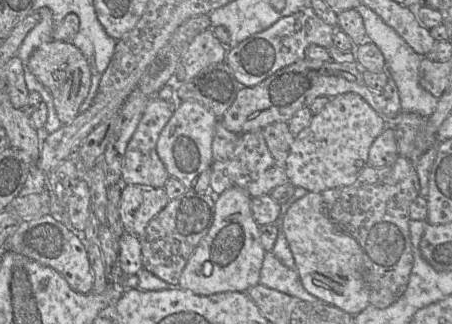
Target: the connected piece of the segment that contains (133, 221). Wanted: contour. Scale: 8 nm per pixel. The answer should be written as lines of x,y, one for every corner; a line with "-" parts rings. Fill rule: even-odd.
124,185
120,198
120,218
124,231
140,238
149,222
169,201
164,187

